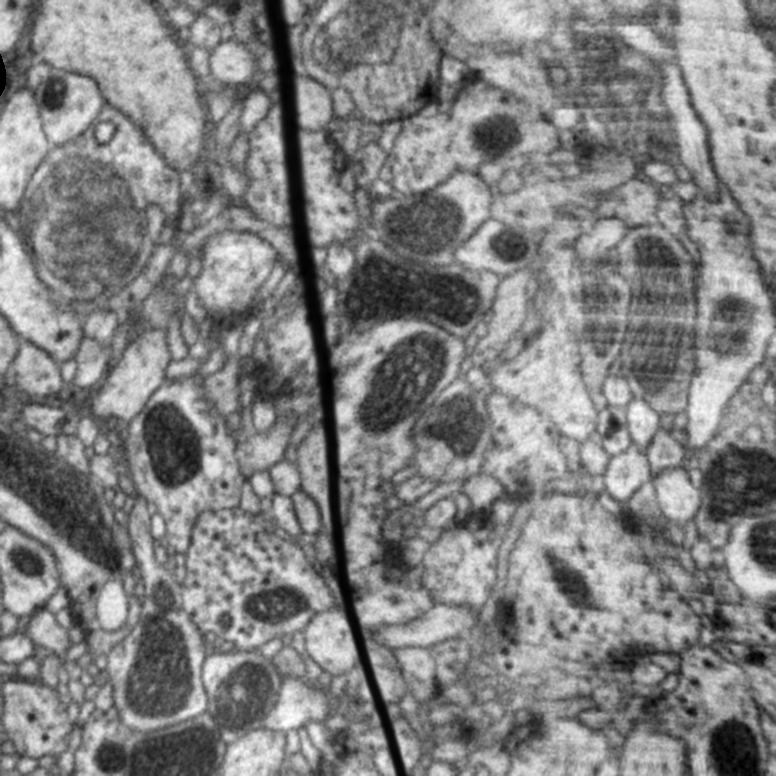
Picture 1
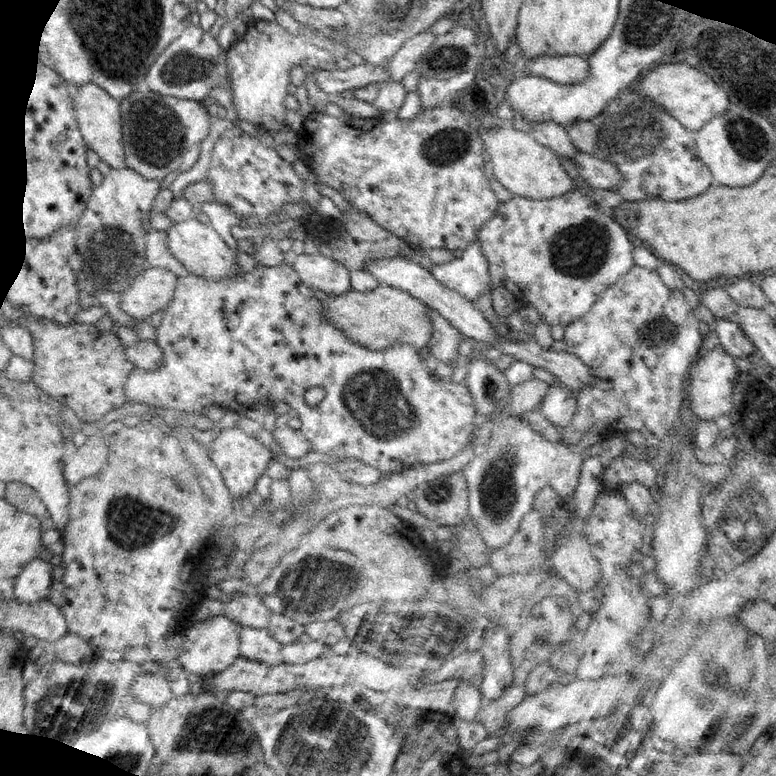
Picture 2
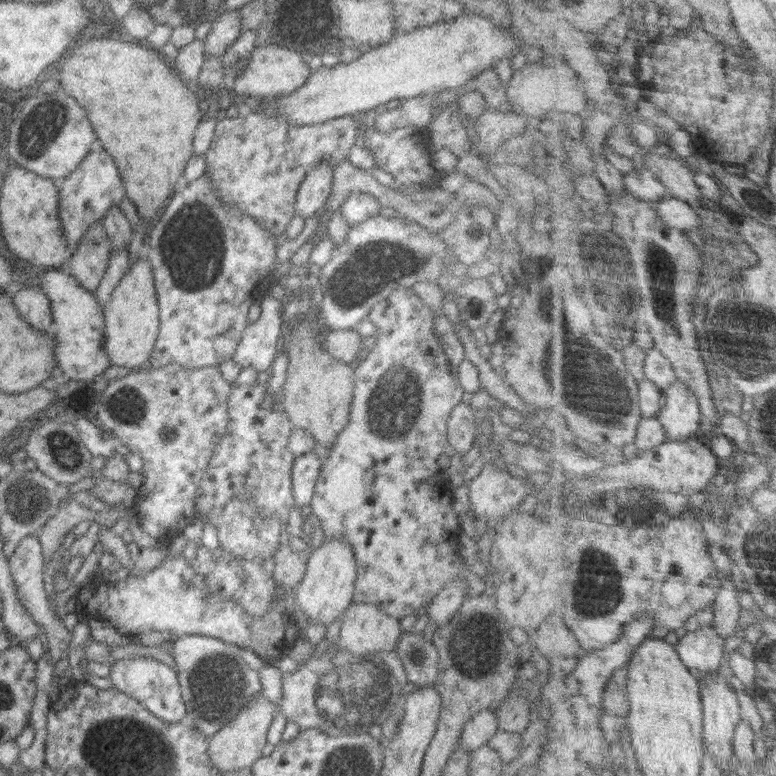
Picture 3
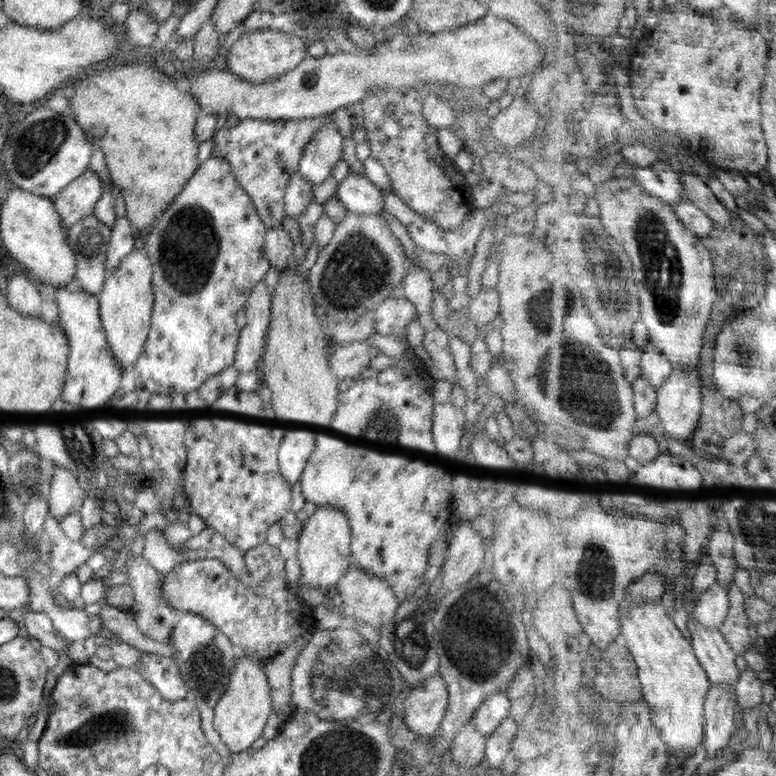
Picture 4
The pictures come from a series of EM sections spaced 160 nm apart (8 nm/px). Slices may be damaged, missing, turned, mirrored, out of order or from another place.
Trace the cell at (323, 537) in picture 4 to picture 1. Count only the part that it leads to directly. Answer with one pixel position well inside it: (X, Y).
(332, 645)

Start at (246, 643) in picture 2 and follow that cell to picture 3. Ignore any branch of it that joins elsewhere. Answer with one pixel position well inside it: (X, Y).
(683, 416)

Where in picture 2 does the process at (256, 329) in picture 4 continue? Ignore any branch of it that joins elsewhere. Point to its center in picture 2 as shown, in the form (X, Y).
(469, 276)

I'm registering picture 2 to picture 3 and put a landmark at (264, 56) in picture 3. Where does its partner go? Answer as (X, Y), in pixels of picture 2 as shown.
(742, 371)

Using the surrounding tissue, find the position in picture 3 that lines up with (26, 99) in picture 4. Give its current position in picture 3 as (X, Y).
(32, 82)

